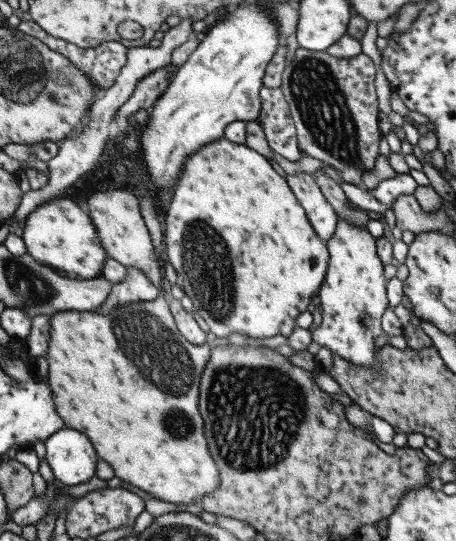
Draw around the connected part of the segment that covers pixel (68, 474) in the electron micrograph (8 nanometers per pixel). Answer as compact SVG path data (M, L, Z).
M61 428L53 432L45 442L45 462L49 464L57 482L75 486L87 482L97 464L97 452L89 444L89 438L73 428Z

